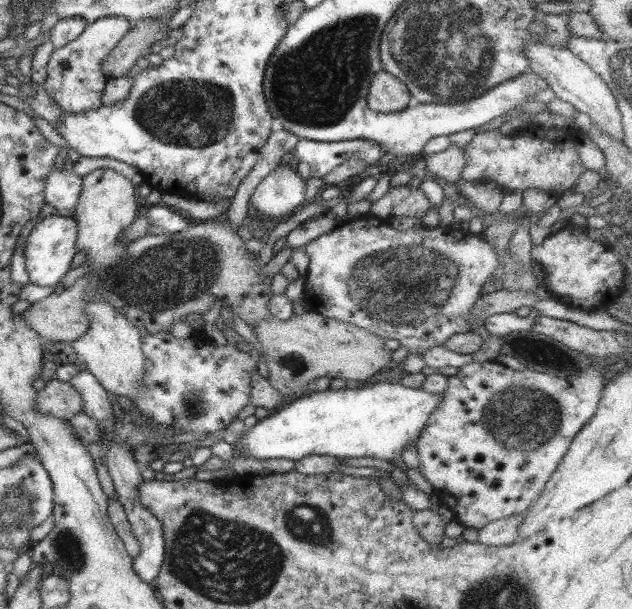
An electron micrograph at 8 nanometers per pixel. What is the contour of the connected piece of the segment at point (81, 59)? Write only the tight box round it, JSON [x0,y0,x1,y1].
[42,16,129,113]

